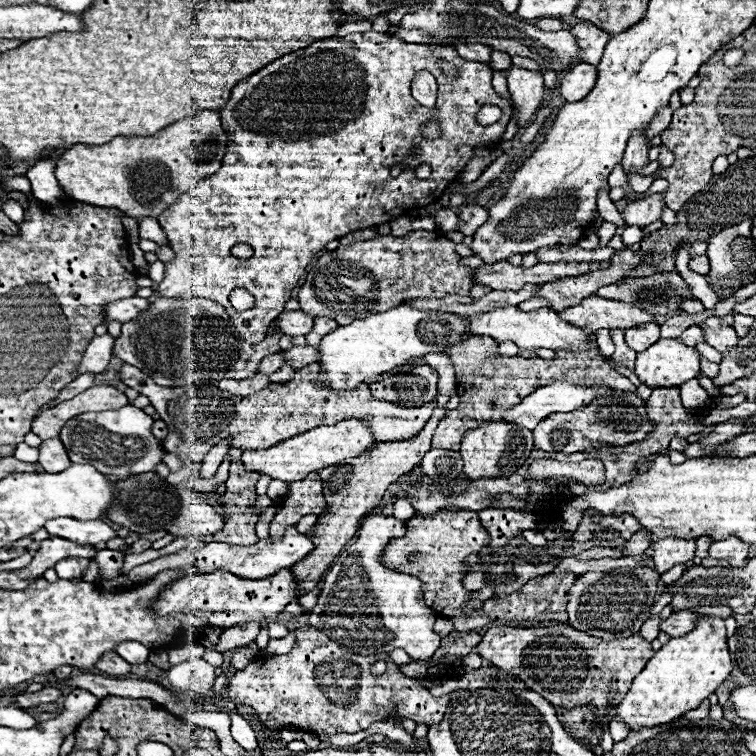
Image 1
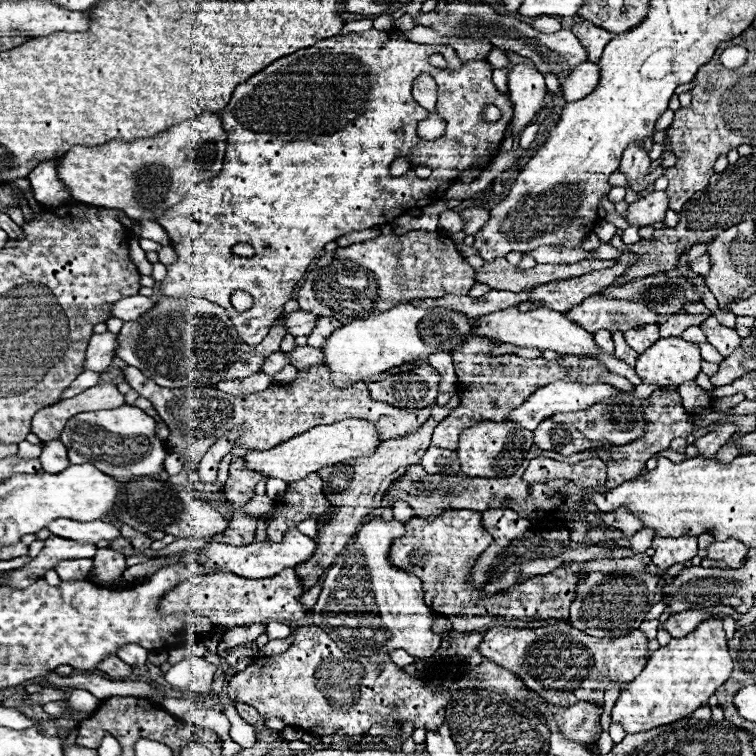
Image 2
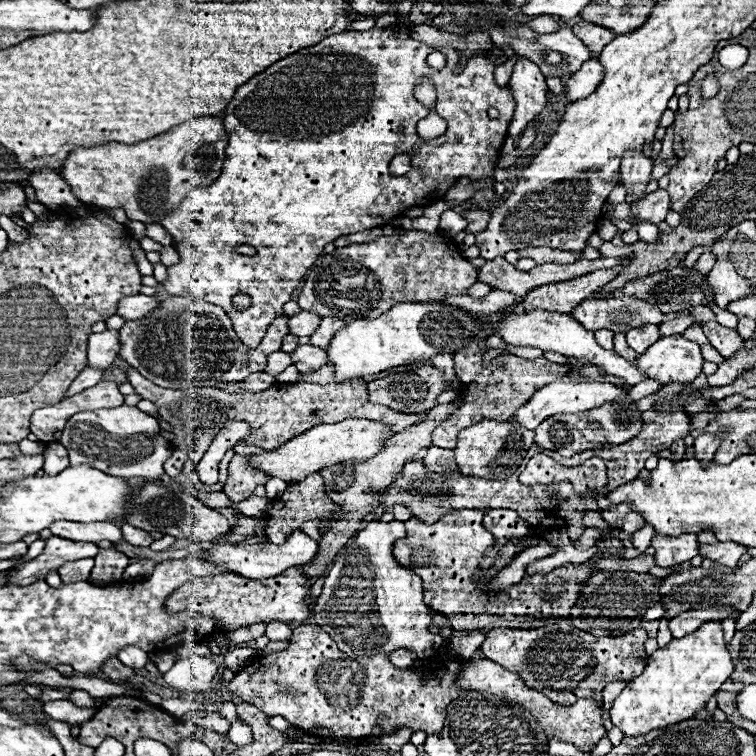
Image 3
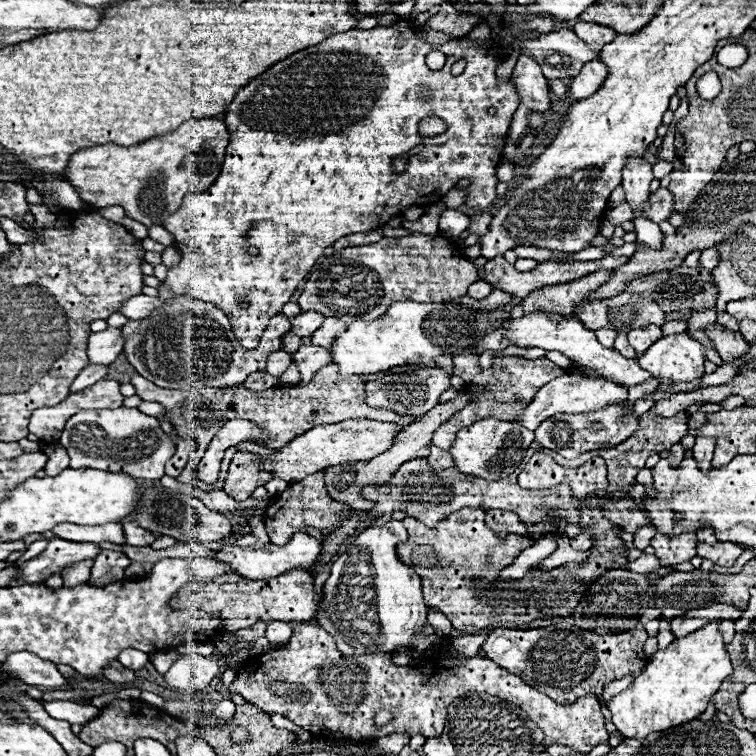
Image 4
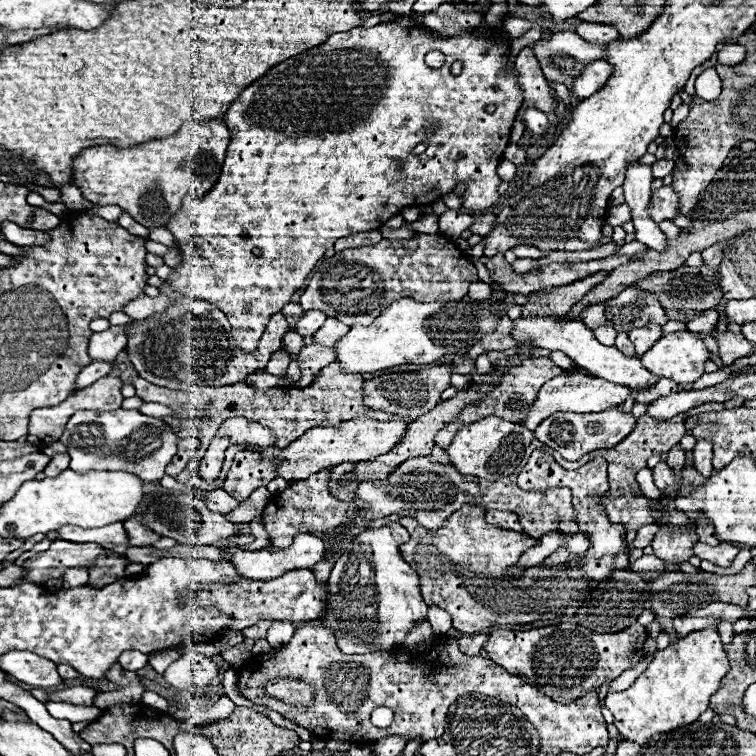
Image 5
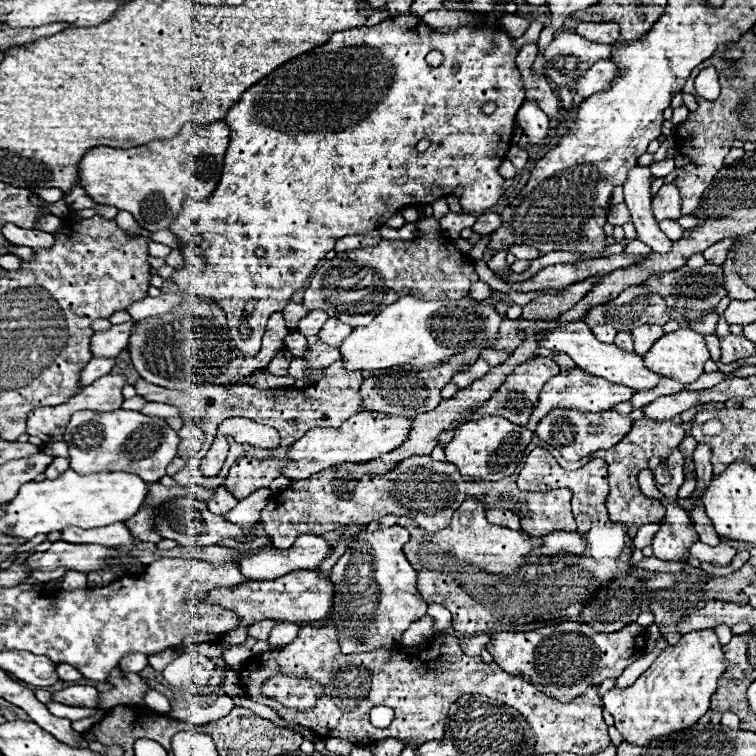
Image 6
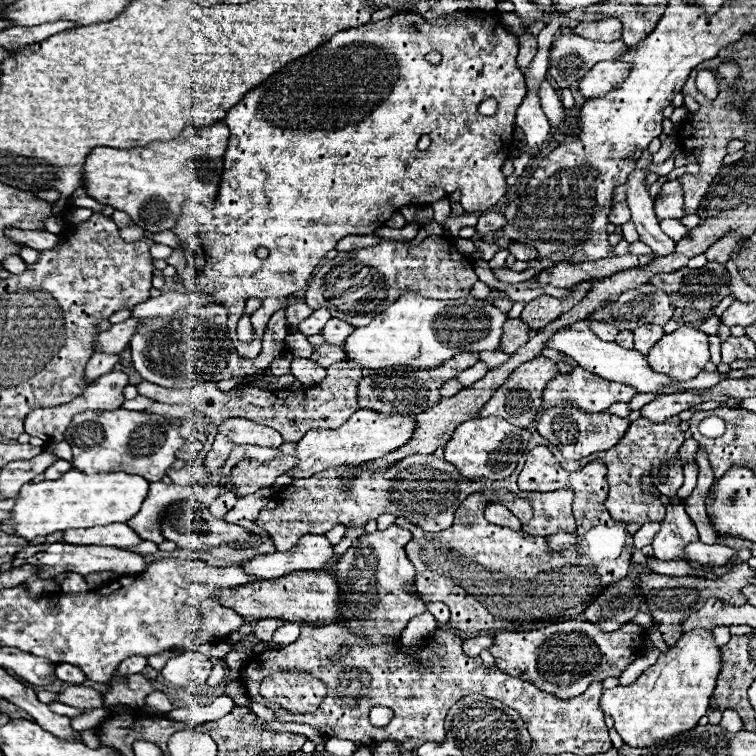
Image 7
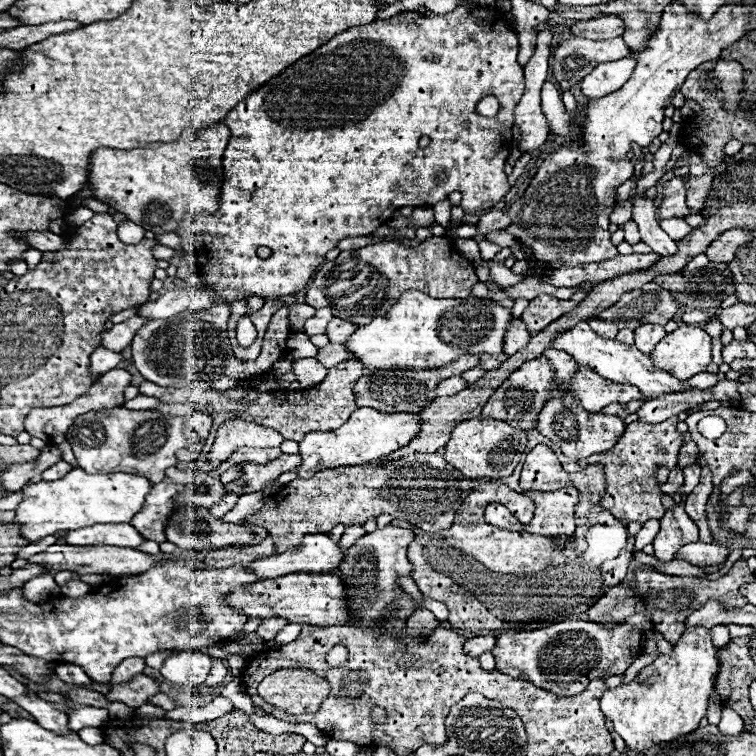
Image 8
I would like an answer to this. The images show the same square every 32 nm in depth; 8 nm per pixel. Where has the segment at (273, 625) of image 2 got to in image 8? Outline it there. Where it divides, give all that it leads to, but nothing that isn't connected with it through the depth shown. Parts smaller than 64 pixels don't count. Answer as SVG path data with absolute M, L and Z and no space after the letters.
M288 624L288 626L284 626L284 628L278 632L278 636L274 638L274 644L284 646L284 644L288 644L288 642L296 640L298 632L300 632L300 626L298 626L298 624Z

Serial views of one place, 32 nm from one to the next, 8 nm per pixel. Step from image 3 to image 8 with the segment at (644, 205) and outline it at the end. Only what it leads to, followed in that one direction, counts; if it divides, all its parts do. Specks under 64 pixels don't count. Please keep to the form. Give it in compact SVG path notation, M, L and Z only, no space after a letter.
M674 176L664 184L664 200L660 206L660 218L682 218L688 216L690 208L686 206L686 182L684 176Z

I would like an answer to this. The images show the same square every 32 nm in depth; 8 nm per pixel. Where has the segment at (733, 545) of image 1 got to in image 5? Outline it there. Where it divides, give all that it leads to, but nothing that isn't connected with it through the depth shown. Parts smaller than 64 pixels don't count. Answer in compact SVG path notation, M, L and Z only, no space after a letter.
M696 542L692 552L700 560L708 560L708 562L712 562L716 566L730 566L740 550L736 546L732 546L732 544L728 544L728 542L720 542L718 546L708 546L708 544Z

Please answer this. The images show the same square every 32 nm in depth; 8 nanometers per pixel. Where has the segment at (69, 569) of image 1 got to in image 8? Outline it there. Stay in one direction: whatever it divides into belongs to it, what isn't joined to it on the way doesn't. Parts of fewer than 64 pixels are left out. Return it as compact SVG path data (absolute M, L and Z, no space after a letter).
M72 580L72 582L66 582L62 586L62 596L64 598L80 598L80 596L86 596L92 592L92 586L80 582L80 580Z

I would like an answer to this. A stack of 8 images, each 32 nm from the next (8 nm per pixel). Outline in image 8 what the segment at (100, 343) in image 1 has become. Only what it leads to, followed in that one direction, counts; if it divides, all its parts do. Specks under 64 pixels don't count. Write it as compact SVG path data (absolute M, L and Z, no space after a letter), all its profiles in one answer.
M134 316L130 320L122 322L122 324L114 324L114 328L110 328L108 332L102 334L102 346L108 348L108 350L114 350L114 352L124 350L132 342L134 332L138 332L148 320L152 320L152 318Z

